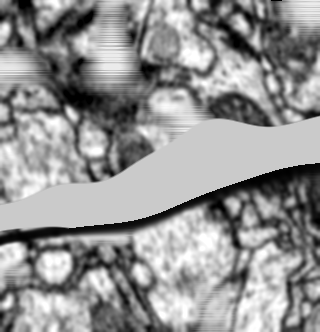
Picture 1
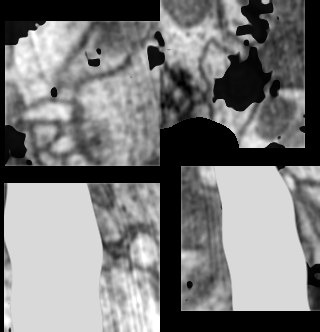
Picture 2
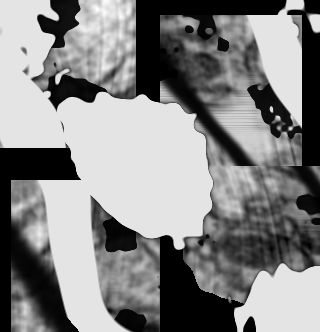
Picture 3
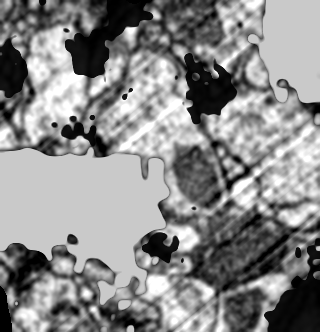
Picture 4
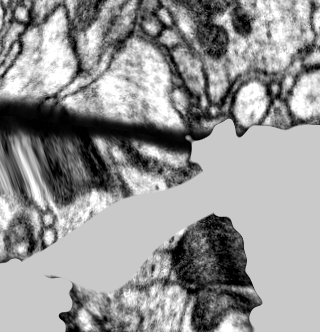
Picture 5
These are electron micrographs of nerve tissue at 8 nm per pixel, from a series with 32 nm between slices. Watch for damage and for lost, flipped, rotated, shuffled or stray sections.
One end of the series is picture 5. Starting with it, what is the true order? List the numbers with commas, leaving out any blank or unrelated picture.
5, 3, 4, 1, 2

